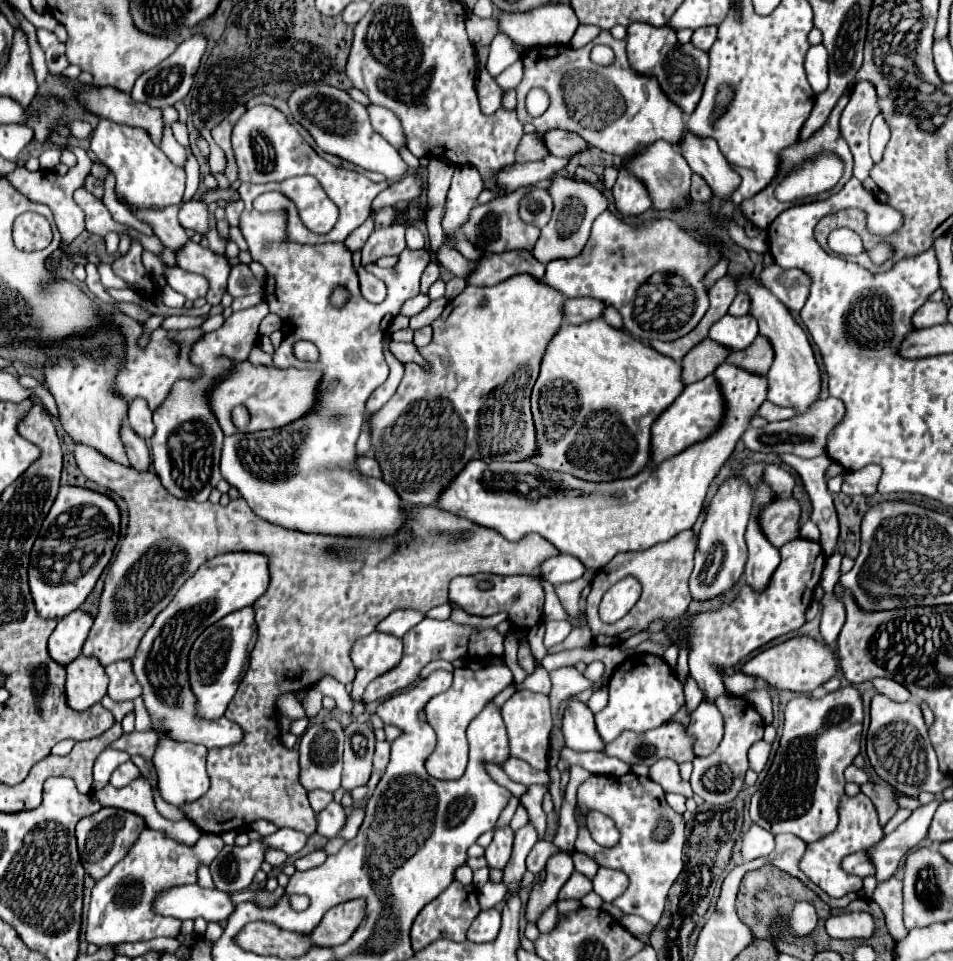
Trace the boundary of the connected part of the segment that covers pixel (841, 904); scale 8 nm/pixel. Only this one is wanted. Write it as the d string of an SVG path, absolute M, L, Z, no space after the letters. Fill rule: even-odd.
M818 890L816 892L828 906L832 906L832 908L846 908L852 900L854 900L854 894L846 894L844 898L828 898L828 894L824 894L822 890Z

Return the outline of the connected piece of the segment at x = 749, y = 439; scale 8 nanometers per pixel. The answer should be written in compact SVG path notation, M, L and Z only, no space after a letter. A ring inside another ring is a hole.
M826 398L826 400L816 400L804 414L796 414L790 420L782 422L768 422L764 428L748 428L742 434L742 442L746 448L754 452L764 452L764 454L796 454L802 458L814 458L820 454L826 454L826 438L828 432L838 426L838 422L844 416L844 404L838 398Z

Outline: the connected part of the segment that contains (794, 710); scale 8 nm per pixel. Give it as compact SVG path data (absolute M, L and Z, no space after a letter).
M854 686L828 692L824 698L792 698L784 708L784 728L774 762L752 796L752 822L772 834L794 834L806 844L830 834L838 824L844 770L860 752L862 722L864 704Z

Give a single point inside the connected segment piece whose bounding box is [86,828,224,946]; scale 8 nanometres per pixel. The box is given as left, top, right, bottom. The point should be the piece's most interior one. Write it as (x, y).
(122, 907)

